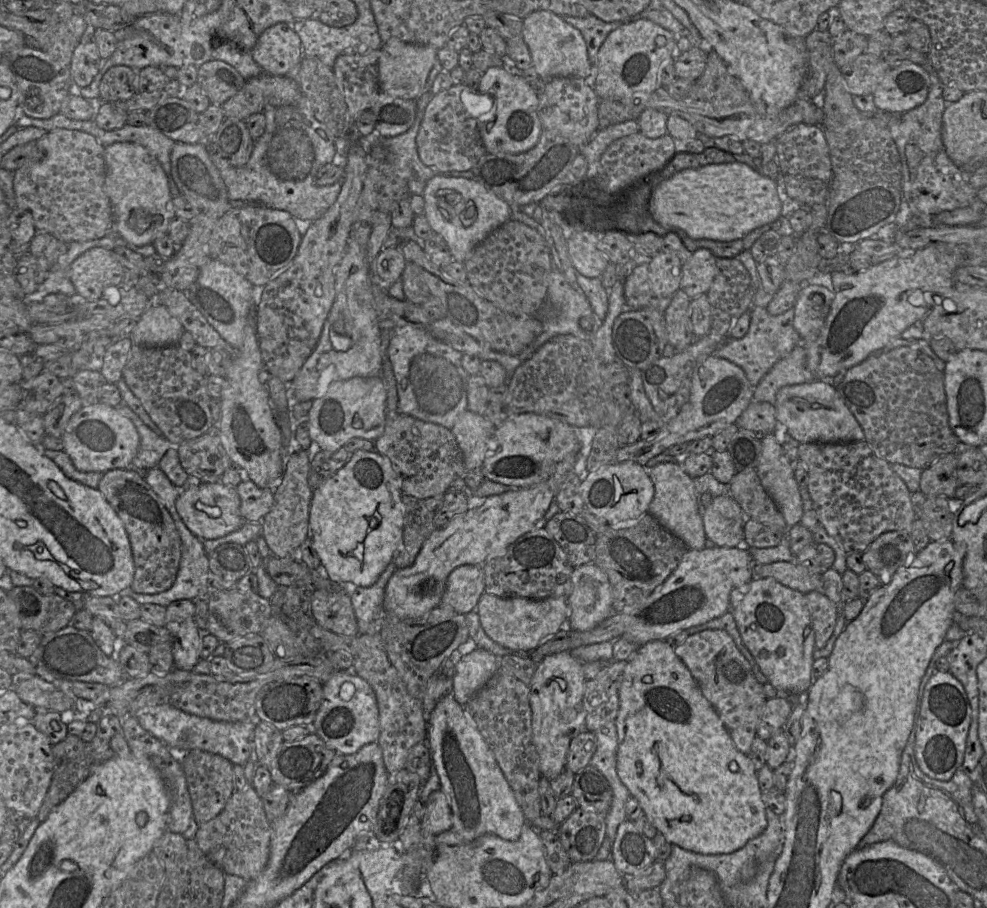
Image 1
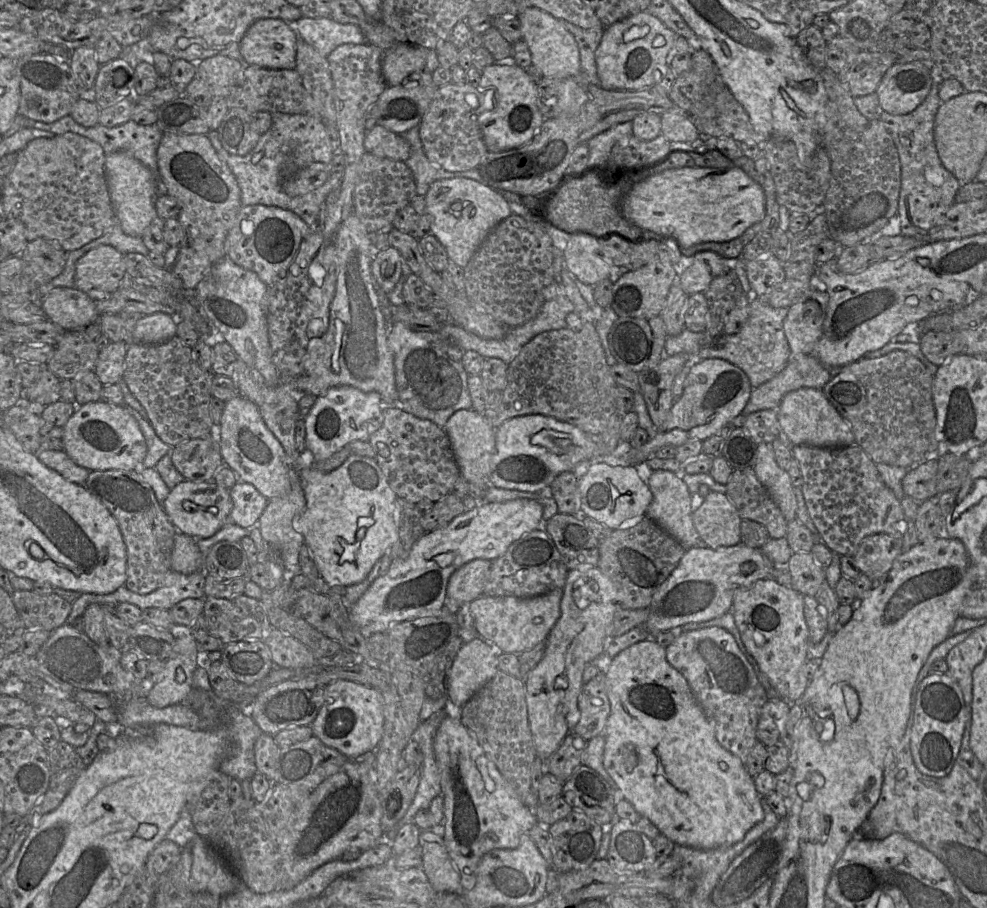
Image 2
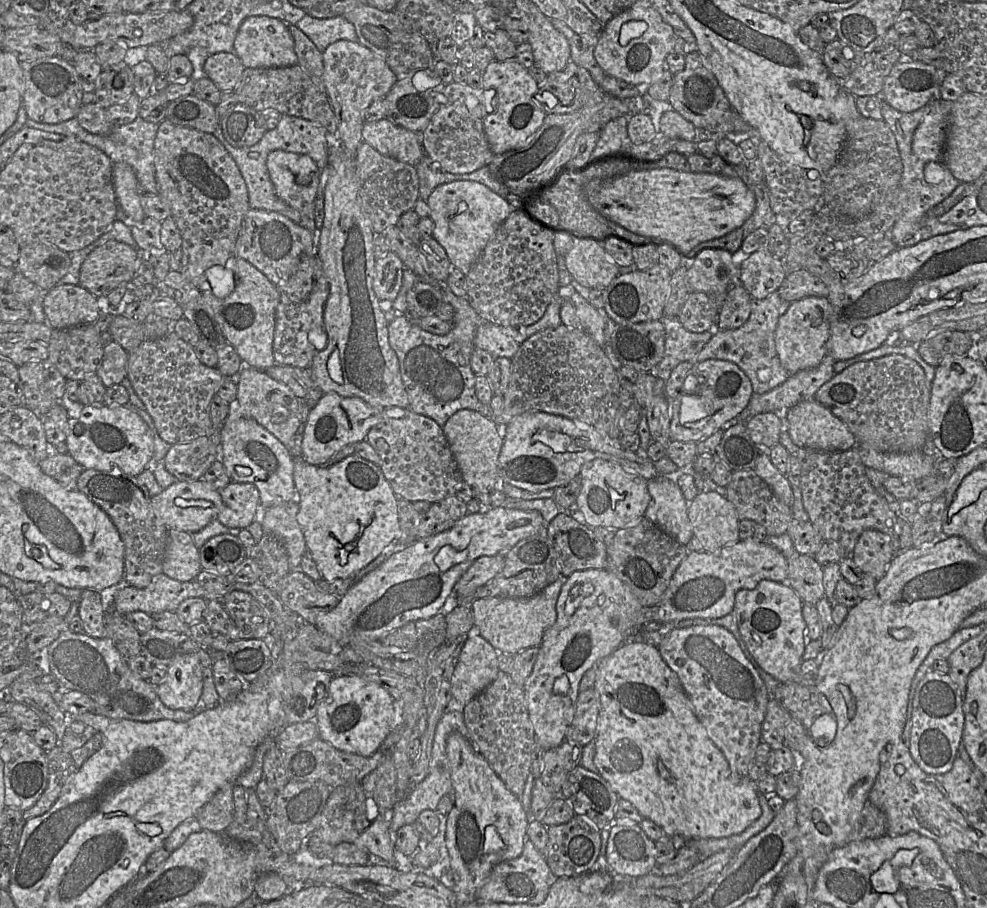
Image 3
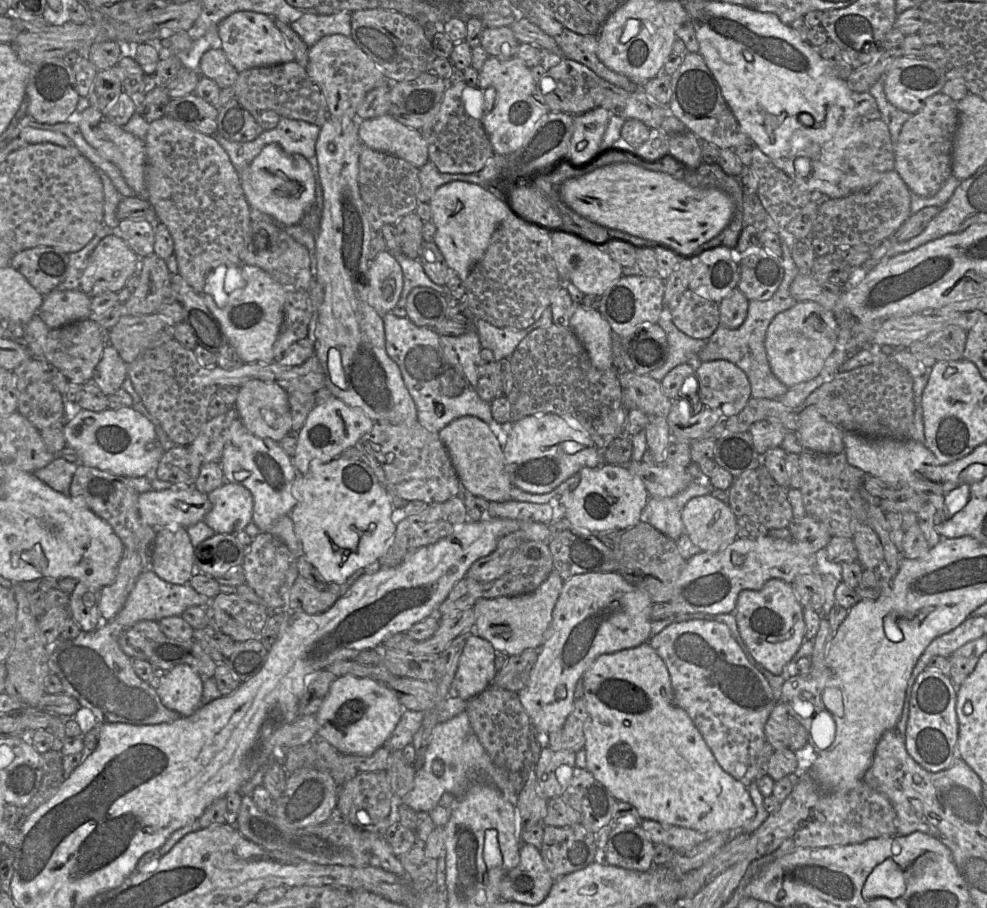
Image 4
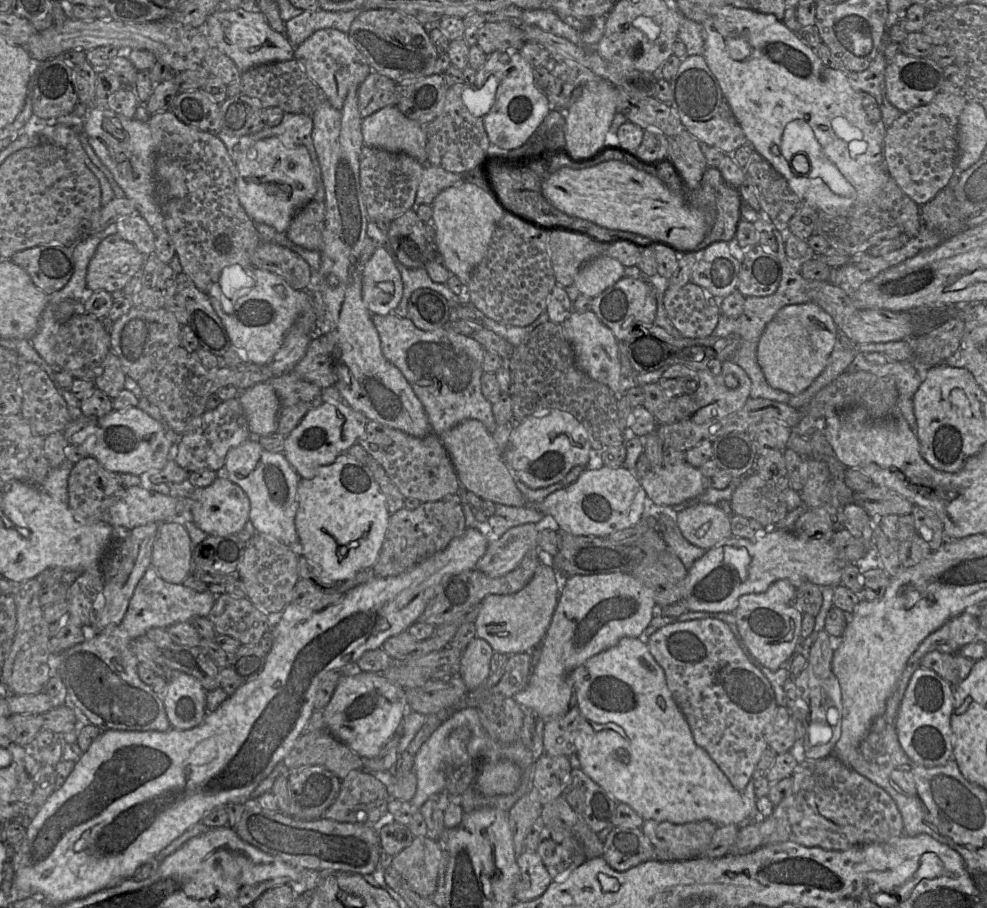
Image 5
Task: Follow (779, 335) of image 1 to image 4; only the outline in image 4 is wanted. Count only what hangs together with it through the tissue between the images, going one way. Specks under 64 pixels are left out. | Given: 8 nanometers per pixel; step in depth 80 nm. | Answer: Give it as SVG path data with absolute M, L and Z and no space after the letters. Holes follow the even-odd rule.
M780 236L782 255L781 262L784 268L783 280L774 295L765 301L749 300L747 317L743 324L736 329L729 329L719 325L711 337L707 340L705 347L699 352L698 357L702 362L712 360L727 360L747 375L751 384L751 396L753 398L779 399L788 387L784 385L772 372L766 348L765 338L767 329L777 314L783 312L796 304L790 292L790 286L795 277L800 273L791 256L791 249Z

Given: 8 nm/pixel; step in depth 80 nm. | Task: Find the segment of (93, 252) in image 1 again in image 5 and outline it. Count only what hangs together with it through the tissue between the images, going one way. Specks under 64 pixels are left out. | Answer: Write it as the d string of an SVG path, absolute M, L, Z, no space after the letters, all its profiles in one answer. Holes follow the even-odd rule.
M117 234L104 238L90 260L86 274L86 285L91 292L123 290L127 282L139 273L145 255L131 242Z

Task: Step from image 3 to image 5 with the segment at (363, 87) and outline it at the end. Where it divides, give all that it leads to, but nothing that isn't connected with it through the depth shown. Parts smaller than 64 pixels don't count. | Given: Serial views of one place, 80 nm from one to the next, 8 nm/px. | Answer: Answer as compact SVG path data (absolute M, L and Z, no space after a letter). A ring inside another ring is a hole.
M333 28L314 32L295 47L294 55L307 76L319 87L324 99L336 109L343 107L349 90L358 91L360 84L372 72L365 57L350 40L348 33Z

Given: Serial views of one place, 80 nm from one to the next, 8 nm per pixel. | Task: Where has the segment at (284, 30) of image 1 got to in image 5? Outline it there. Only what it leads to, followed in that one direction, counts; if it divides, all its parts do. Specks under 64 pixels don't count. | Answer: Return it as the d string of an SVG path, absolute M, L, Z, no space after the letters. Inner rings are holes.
M237 8L213 11L206 19L204 31L214 46L227 55L241 72L276 61L294 59L294 48L283 33L274 31L265 16L258 11Z

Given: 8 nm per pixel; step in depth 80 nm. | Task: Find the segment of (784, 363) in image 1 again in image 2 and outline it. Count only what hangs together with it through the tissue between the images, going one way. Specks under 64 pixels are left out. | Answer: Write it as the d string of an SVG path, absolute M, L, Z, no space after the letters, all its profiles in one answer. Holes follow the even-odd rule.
M792 354L787 366L771 380L754 388L740 418L765 409L778 409L783 397L800 388L823 387L832 379L830 368L823 365L814 354Z

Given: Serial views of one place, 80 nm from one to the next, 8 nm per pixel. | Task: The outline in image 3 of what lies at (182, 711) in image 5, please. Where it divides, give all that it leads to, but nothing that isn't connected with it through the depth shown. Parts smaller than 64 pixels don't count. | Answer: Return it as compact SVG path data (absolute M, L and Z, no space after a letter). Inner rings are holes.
M186 654L175 660L163 681L155 687L161 702L174 710L196 711L203 690L203 668L197 655Z

